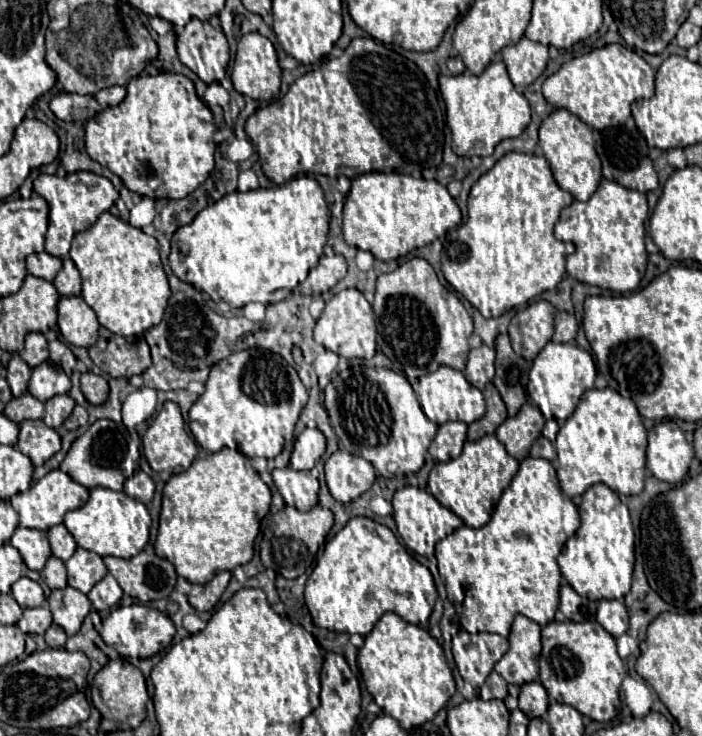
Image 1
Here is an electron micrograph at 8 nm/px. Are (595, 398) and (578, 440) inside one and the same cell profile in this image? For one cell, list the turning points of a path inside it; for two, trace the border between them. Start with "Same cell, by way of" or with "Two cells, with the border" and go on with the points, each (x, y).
Same cell, by way of (583, 421), (583, 432)

